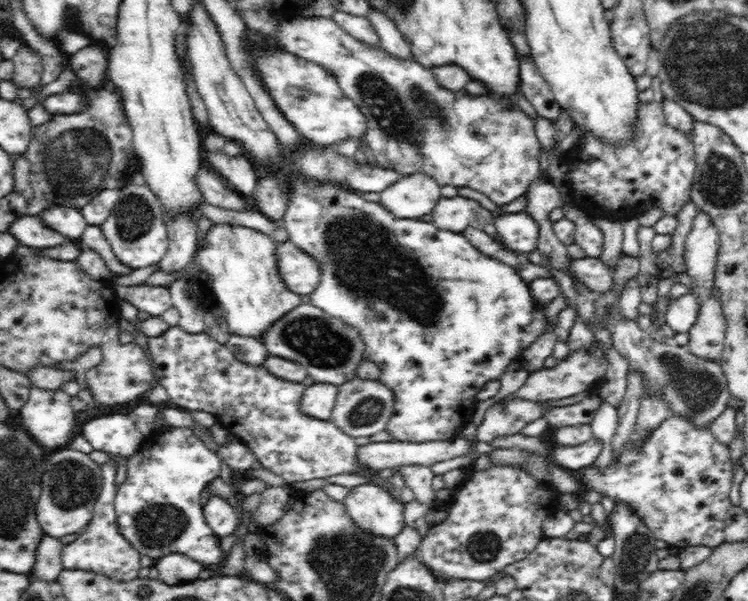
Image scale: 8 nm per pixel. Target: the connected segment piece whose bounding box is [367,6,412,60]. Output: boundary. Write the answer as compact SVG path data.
M371 6L367 19L374 26L380 38L381 46L388 55L400 60L412 58L410 45L402 37L402 32L396 29L394 21L388 19L385 13Z

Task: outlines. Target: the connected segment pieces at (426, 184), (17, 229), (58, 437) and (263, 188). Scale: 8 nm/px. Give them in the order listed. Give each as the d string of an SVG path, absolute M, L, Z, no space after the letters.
M405 175L404 180L398 180L396 184L392 184L392 188L380 192L379 203L394 216L418 218L432 212L442 197L440 188L441 186L428 175Z
M41 215L23 216L9 224L8 232L20 243L34 248L52 248L68 240L43 222Z
M32 384L28 400L20 411L24 428L27 428L44 448L58 450L76 435L71 396L60 388L38 389Z
M272 178L259 179L255 191L251 194L258 204L257 210L270 220L281 223L284 218L285 202L280 190L277 190Z

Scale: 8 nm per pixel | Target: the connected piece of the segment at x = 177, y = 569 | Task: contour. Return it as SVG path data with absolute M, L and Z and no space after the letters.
M168 554L156 560L154 565L158 569L159 579L170 585L196 580L206 568L184 554Z

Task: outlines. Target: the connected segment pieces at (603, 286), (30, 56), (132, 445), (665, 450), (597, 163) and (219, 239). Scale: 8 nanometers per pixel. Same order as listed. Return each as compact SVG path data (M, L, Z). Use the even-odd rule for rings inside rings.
M599 258L572 259L569 264L569 272L575 274L579 282L583 282L592 291L604 293L617 288L614 269Z
M24 44L11 60L14 64L11 82L18 89L34 89L40 85L43 74L42 60L35 51Z
M128 414L96 416L82 426L80 434L90 442L93 450L104 451L122 461L134 455L147 438Z
M672 413L642 442L642 450L634 450L630 446L618 464L608 466L604 472L596 472L591 464L582 465L580 478L584 486L592 488L593 492L600 492L610 496L612 500L634 502L630 507L643 520L656 540L664 541L669 547L709 546L717 547L725 542L724 528L728 510L731 508L729 499L732 488L732 464L730 452L724 444L720 444L710 430L696 430L686 415Z
M654 100L649 103L638 101L629 139L626 144L619 146L592 133L592 136L586 136L586 146L574 152L576 160L572 160L572 154L568 152L562 154L562 160L568 166L568 176L574 184L576 194L612 212L632 212L634 210L634 212L642 213L642 210L648 210L648 208L662 208L670 216L678 214L682 205L691 200L692 178L696 172L695 149L690 134L685 134L670 126L663 108Z
M214 226L207 232L205 245L196 254L194 260L186 264L180 272L153 272L144 285L169 286L193 270L197 276L206 272L214 278L213 298L217 305L220 322L228 323L230 334L249 336L259 340L259 336L268 330L284 314L300 306L300 294L292 292L282 279L278 267L278 244L266 234L240 228L240 226Z

